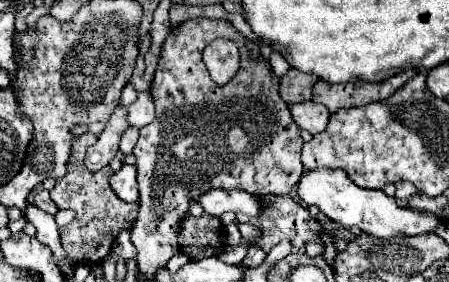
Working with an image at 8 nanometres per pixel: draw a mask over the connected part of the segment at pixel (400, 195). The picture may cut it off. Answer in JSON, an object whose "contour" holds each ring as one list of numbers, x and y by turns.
{"contour":[[396,183,396,199,400,201,408,201,412,195,416,193,416,187,412,183]]}

